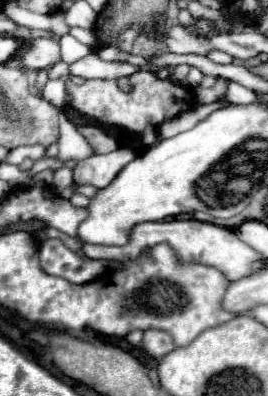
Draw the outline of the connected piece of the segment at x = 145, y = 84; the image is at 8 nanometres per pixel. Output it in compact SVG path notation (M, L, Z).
M137 72L129 76L129 90L123 90L119 86L119 80L87 80L85 84L77 86L71 80L65 82L65 90L71 96L71 106L75 110L79 110L81 114L89 116L89 118L97 118L105 124L113 124L113 126L121 126L127 128L135 134L141 134L145 130L147 124L163 124L175 116L179 116L181 112L191 108L191 92L189 88L173 82L171 78L157 78L153 72Z

